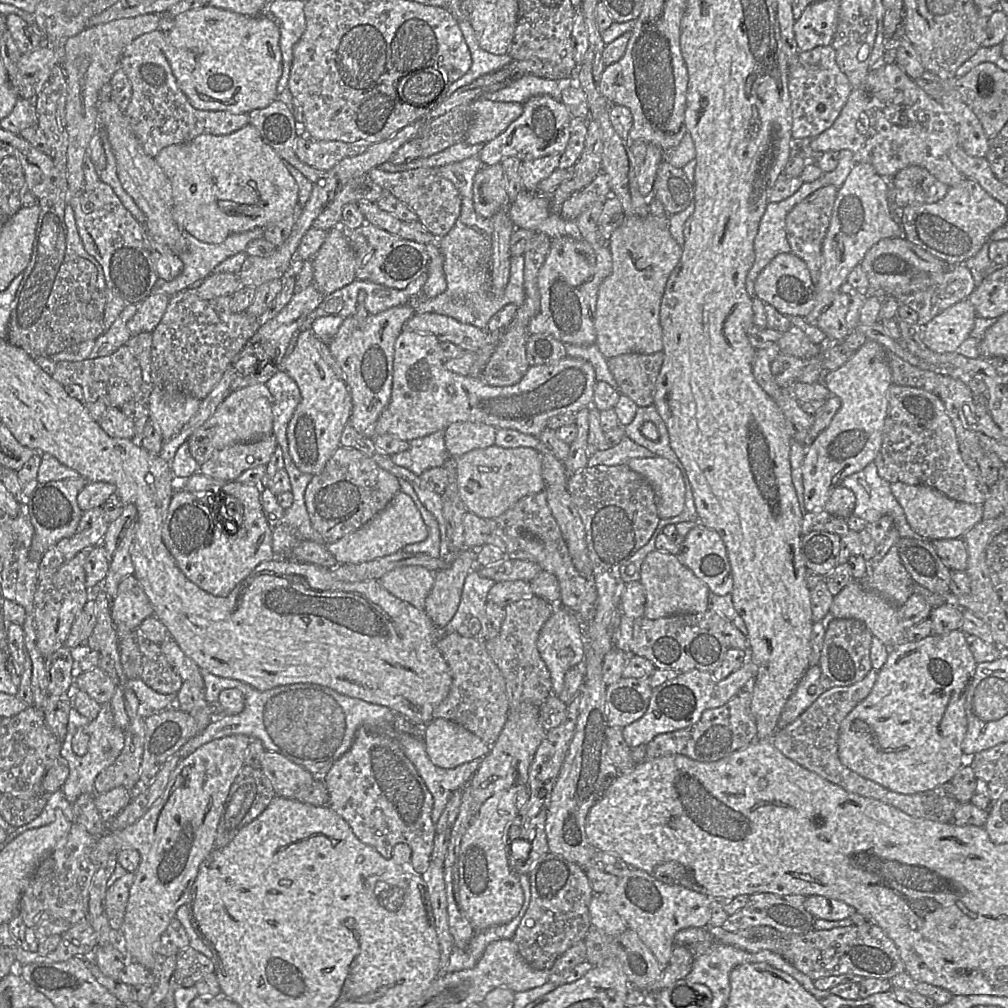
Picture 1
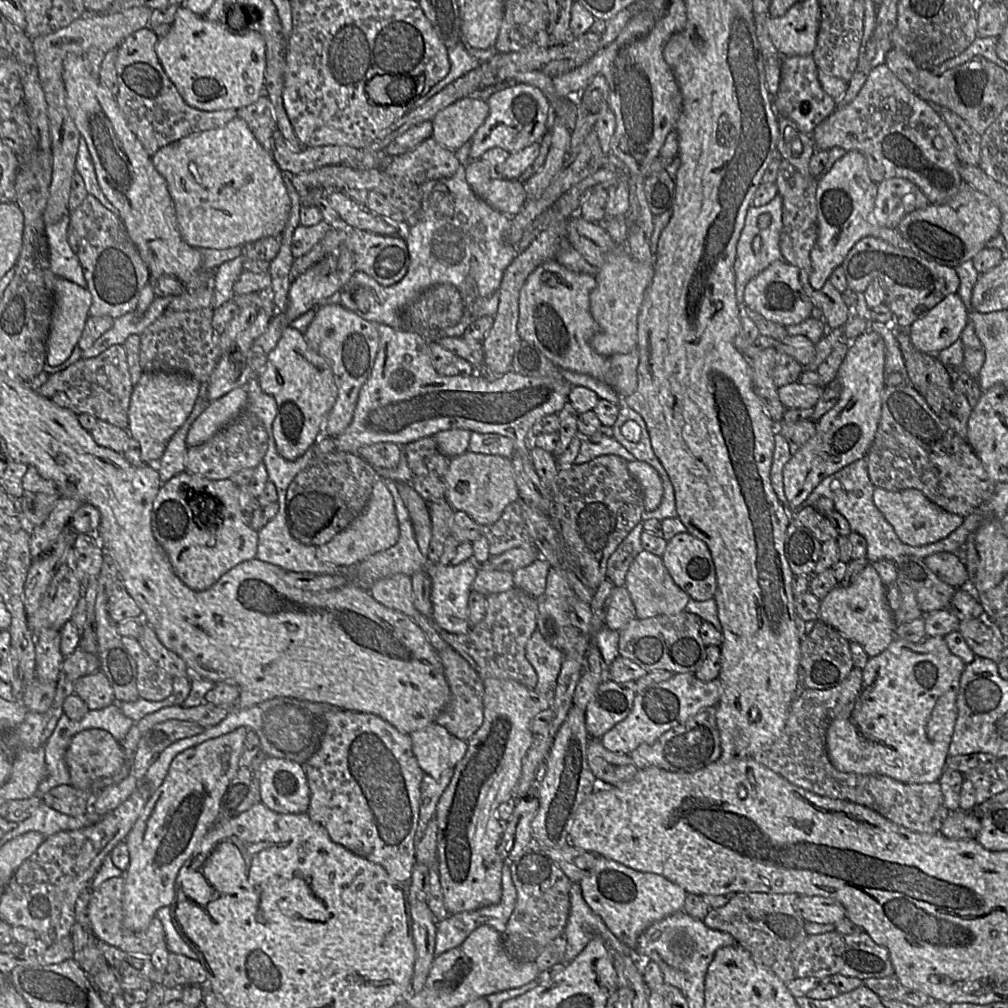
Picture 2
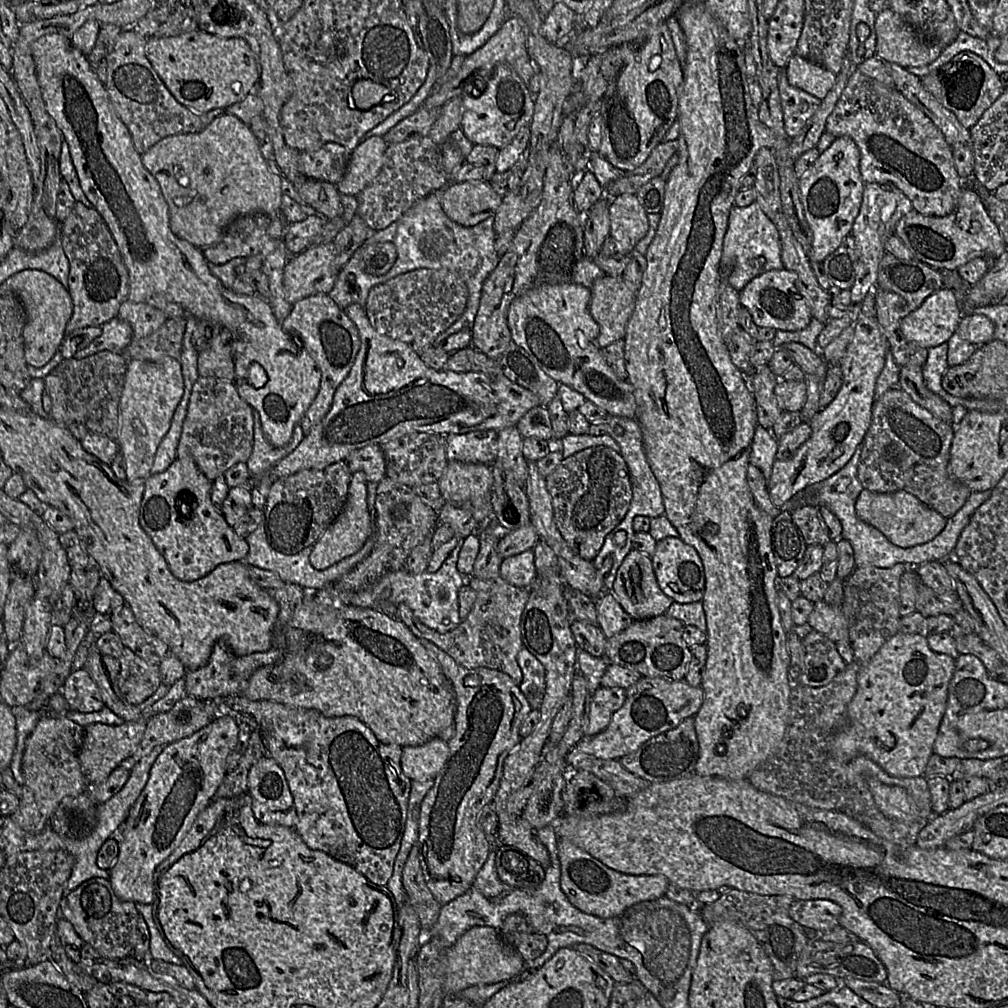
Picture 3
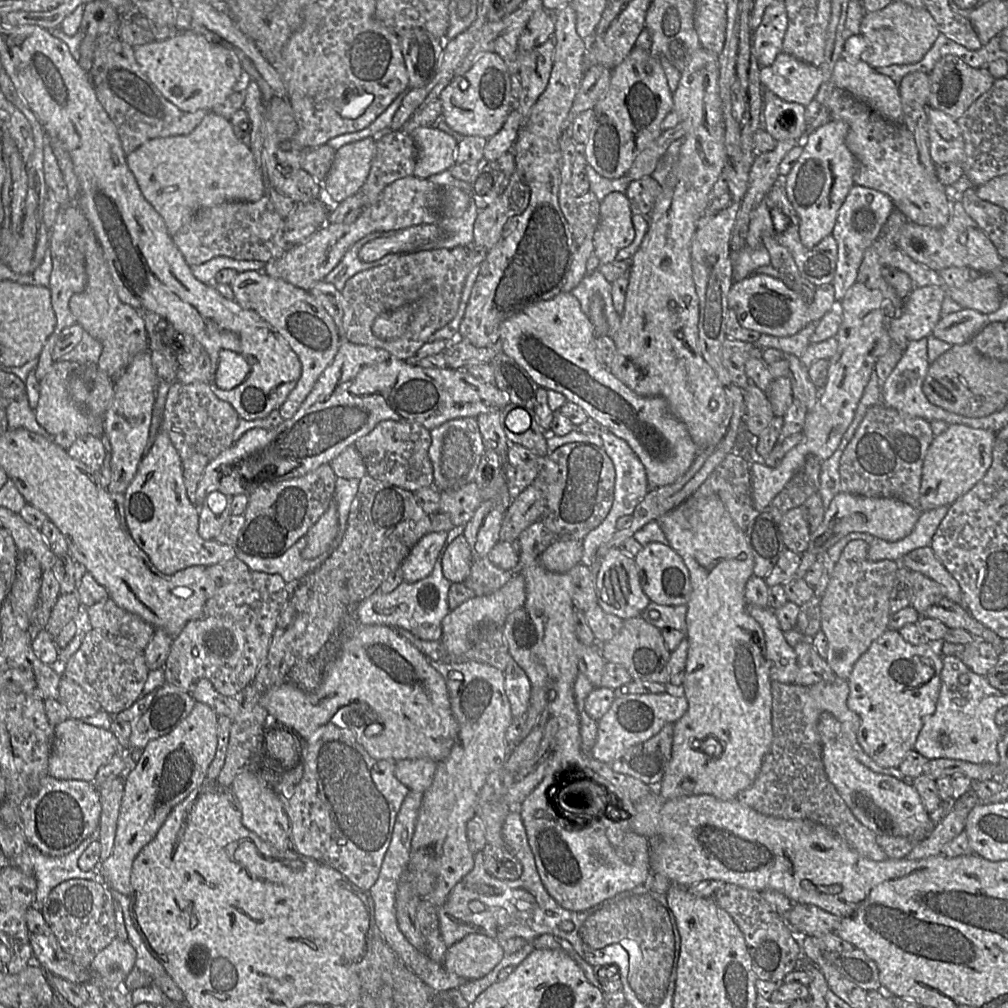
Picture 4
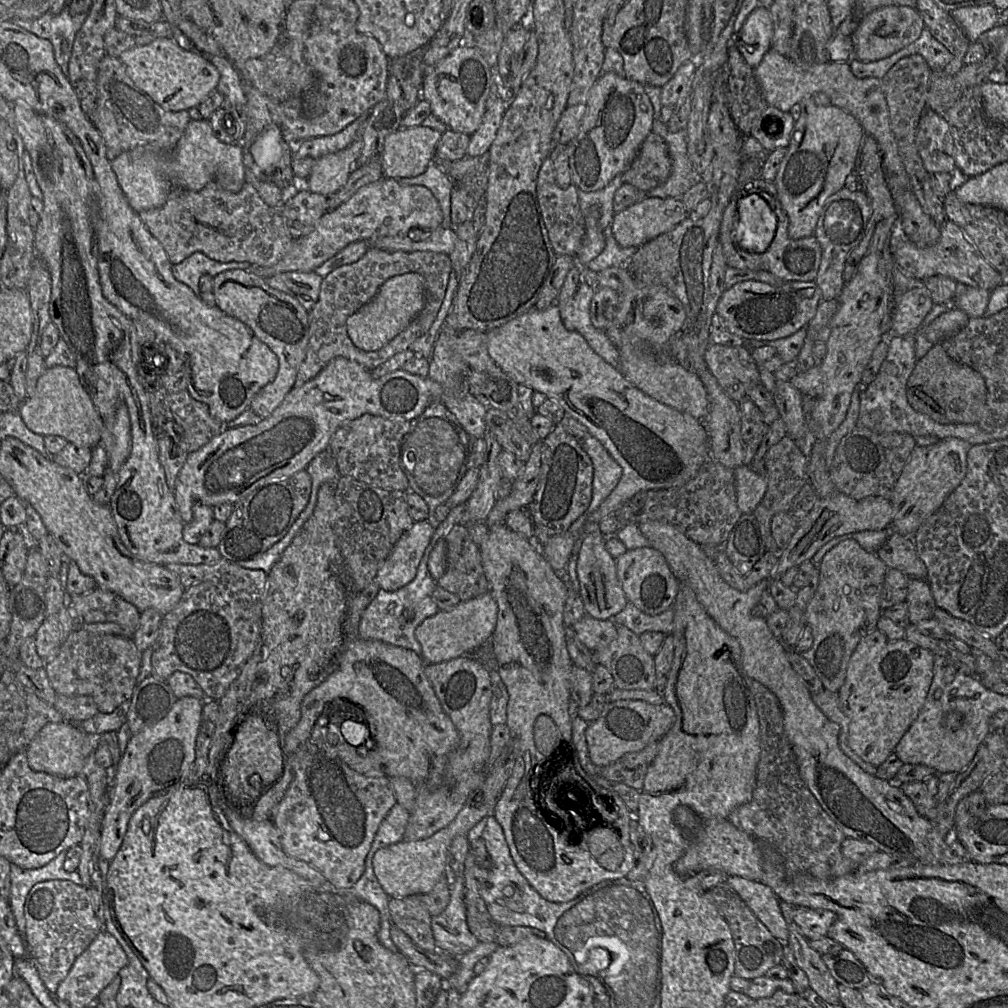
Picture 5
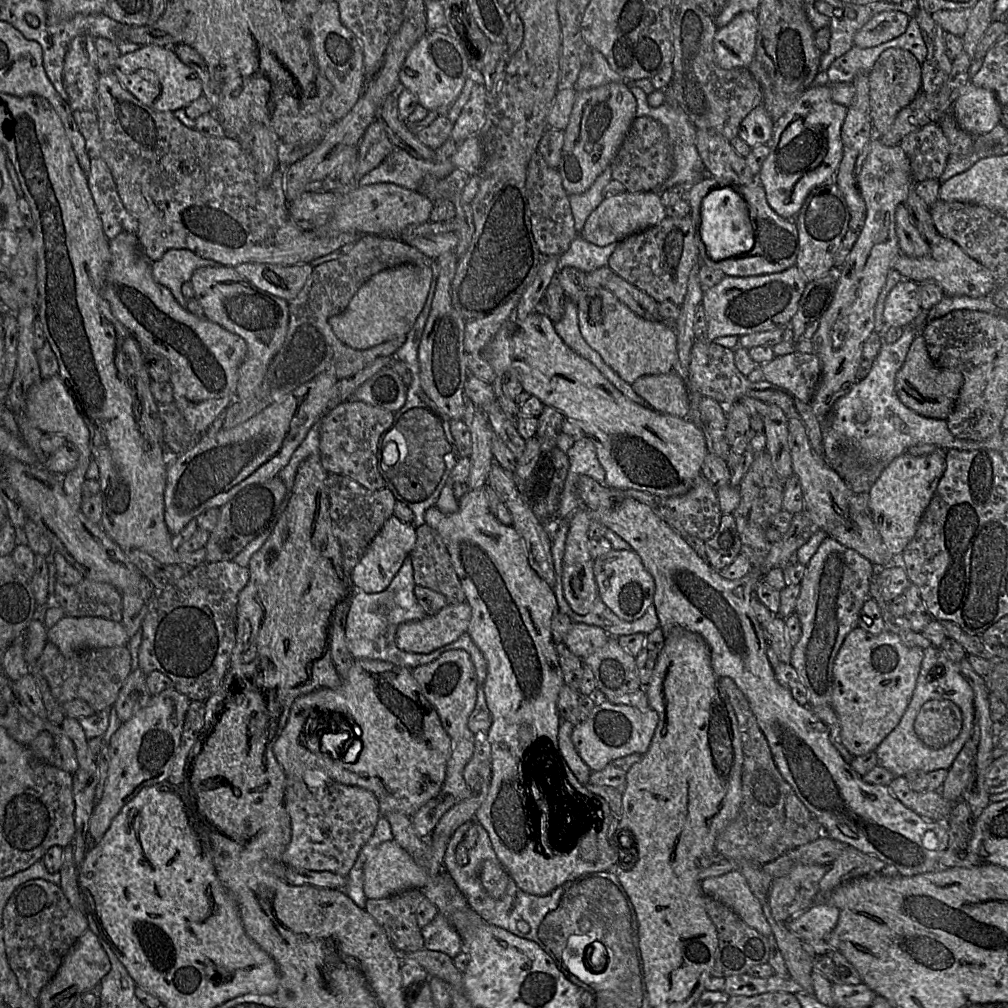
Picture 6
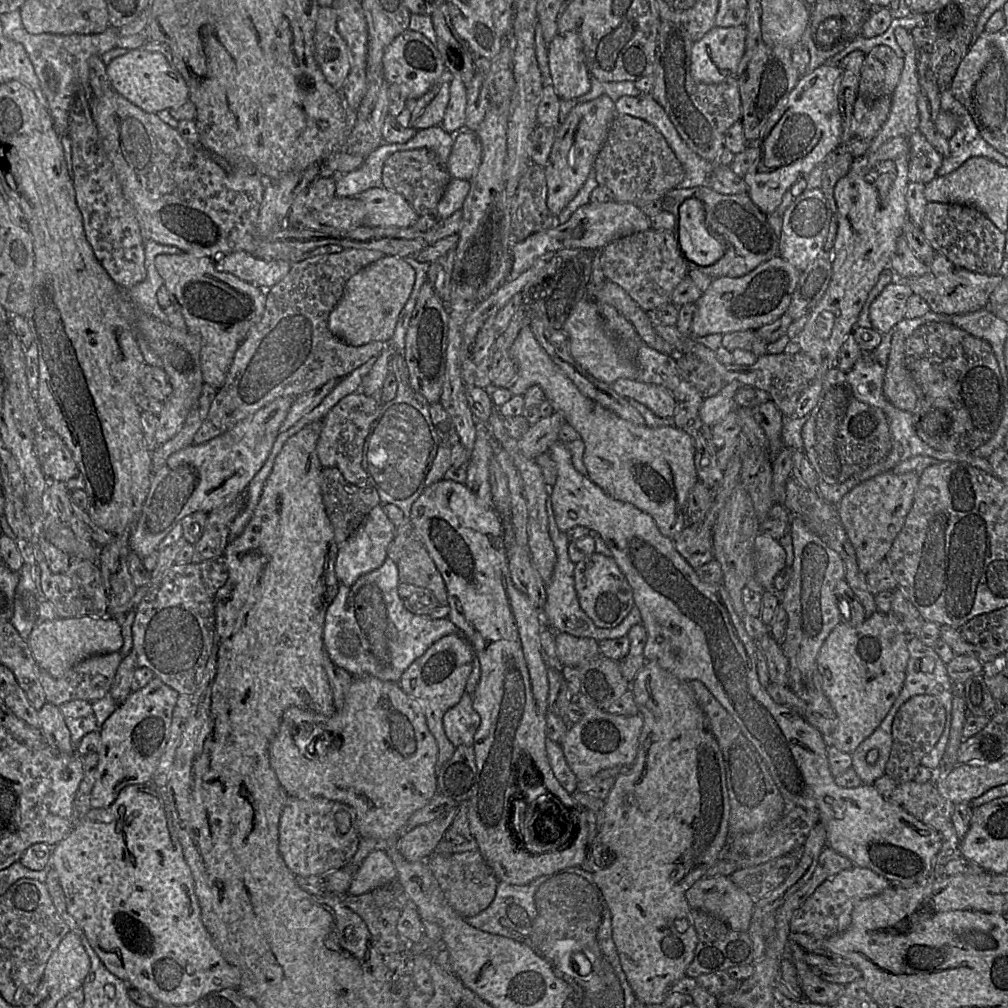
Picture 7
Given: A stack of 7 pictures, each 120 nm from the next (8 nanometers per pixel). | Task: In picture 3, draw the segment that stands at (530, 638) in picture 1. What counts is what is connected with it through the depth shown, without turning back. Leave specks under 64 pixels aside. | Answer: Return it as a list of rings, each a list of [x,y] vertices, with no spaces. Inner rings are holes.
[[[467,578],[469,585],[476,593],[476,600],[468,616],[453,630],[439,633],[422,624],[405,604],[398,605],[396,618],[405,624],[420,641],[427,640],[452,657],[458,664],[467,668],[489,668],[499,670],[519,685],[522,671],[516,657],[521,650],[520,621],[530,591],[518,588],[502,578],[482,580]]]

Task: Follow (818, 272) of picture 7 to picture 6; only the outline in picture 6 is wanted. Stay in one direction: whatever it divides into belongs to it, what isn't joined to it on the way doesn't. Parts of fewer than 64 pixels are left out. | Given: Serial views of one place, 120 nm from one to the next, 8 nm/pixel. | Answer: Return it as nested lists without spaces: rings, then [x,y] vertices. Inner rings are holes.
[[[834,269],[832,273],[829,273],[819,279],[809,281],[806,284],[803,294],[799,300],[797,311],[788,325],[788,327],[794,332],[795,346],[799,340],[802,340],[802,334],[807,326],[813,322],[820,322],[821,318],[830,307],[836,292],[837,278],[838,273],[835,273]]]

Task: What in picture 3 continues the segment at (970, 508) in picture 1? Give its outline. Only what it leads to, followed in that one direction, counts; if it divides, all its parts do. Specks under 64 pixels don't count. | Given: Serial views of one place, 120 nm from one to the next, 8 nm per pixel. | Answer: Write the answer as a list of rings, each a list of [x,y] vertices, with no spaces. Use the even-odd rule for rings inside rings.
[[[863,489],[857,498],[855,510],[861,520],[880,530],[892,544],[904,548],[931,541],[944,530],[948,519],[903,490],[880,493]]]

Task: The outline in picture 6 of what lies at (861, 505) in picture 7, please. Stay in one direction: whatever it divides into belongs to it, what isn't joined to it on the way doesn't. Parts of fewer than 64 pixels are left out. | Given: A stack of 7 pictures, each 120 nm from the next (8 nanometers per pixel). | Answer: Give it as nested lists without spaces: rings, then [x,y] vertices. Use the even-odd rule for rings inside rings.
[[[940,448],[925,456],[914,456],[906,452],[892,461],[869,489],[869,514],[885,546],[893,555],[901,555],[915,535],[945,471],[946,453]]]

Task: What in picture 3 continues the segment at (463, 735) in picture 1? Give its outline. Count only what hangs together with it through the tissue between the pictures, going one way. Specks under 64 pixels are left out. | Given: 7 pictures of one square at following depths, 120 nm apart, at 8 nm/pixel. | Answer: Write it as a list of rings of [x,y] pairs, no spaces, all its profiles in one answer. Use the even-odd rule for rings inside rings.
[[[434,737],[420,746],[403,747],[401,769],[411,781],[434,779],[448,756],[448,743],[440,737]]]

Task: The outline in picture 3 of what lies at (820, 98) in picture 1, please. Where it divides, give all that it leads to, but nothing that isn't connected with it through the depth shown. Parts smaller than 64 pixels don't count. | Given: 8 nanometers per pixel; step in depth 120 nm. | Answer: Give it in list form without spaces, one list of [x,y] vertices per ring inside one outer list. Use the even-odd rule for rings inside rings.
[[[783,70],[779,75],[779,94],[785,132],[791,138],[796,137],[816,113],[822,100],[790,85]]]

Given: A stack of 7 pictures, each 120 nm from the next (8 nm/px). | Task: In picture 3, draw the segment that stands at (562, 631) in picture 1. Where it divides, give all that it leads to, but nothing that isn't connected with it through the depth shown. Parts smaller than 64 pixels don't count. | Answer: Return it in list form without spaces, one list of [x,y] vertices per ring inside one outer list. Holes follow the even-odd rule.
[[[523,647],[518,652],[516,660],[523,676],[519,688],[532,709],[538,709],[545,693],[545,668],[534,655]]]

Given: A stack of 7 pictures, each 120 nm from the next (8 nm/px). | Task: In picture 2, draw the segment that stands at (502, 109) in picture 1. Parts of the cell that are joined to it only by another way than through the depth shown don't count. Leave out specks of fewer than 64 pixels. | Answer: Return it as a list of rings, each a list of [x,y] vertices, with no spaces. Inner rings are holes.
[[[466,97],[438,112],[432,119],[431,138],[455,152],[469,142],[489,114],[485,100]]]

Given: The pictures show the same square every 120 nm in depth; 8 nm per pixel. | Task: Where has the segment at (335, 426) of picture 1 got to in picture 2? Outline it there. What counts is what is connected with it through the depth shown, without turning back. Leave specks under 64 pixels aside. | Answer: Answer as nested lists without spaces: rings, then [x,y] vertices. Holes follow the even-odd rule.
[[[287,327],[282,332],[276,347],[267,355],[265,369],[256,379],[262,391],[271,395],[277,404],[277,413],[272,427],[277,451],[287,460],[296,460],[322,436],[324,423],[338,394],[332,370],[328,362],[311,349],[301,331]]]

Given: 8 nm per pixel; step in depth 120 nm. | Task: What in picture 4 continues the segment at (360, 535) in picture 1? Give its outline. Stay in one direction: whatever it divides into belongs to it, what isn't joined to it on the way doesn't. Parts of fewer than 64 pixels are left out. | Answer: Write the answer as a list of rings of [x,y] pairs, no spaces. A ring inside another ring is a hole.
[[[336,479],[333,500],[328,510],[307,533],[307,545],[302,556],[308,560],[332,551],[346,527],[351,503],[359,487],[359,479]]]

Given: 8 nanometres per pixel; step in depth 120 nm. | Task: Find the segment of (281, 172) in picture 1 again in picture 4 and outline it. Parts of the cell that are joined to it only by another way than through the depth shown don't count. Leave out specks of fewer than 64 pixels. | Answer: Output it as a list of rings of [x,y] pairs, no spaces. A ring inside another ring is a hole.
[[[209,112],[188,135],[147,141],[127,156],[145,199],[162,216],[171,236],[203,208],[229,201],[256,202],[266,195],[251,148],[236,137],[230,120]]]

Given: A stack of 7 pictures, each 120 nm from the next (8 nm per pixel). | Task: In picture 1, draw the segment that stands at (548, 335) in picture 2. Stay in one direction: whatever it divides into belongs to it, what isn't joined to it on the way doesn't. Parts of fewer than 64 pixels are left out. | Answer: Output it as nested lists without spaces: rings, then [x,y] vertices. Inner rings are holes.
[[[559,237],[552,239],[550,250],[541,266],[537,285],[540,293],[539,312],[529,322],[531,334],[547,334],[564,344],[588,346],[596,341],[593,315],[596,308],[600,284],[607,278],[613,268],[612,254],[605,243],[589,243],[583,239]]]

